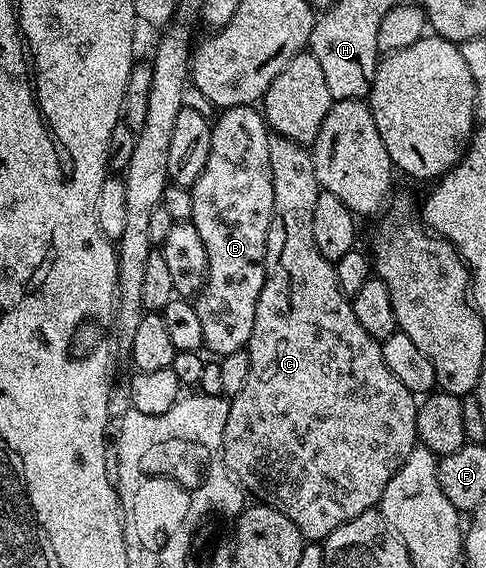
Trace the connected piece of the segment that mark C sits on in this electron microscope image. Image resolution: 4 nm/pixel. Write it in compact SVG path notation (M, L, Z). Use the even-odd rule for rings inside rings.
M278 133L269 134L269 169L273 169L273 217L269 221L269 237L267 238L267 256L265 257L265 281L261 285L261 297L257 297L257 313L253 317L253 333L249 337L245 350L249 353L249 377L242 387L241 393L237 393L230 400L231 408L229 409L229 421L225 425L225 437L223 438L223 460L225 465L230 469L232 475L235 476L236 483L243 488L244 492L256 495L256 500L262 501L268 507L275 507L281 513L285 513L285 517L289 517L289 521L293 521L293 525L297 525L297 529L303 534L304 540L322 541L327 538L329 533L333 533L333 529L337 529L341 525L345 525L345 521L353 521L353 517L357 517L361 513L378 508L379 498L385 493L385 485L389 485L389 481L393 477L393 473L397 473L397 469L407 460L409 453L417 445L415 434L417 433L417 396L409 389L405 389L405 385L401 385L401 381L397 381L397 377L393 377L393 373L389 373L389 365L385 365L385 357L383 356L383 348L380 340L374 339L369 333L365 333L361 321L357 321L357 313L353 313L350 298L341 293L341 285L337 285L337 273L335 272L334 262L325 257L321 257L321 249L317 249L317 240L313 238L313 208L317 205L317 197L321 190L317 181L317 169L315 168L314 154L304 144L295 143L287 138L286 135Z

